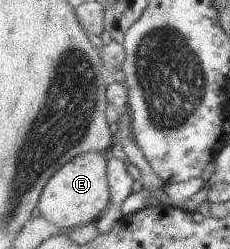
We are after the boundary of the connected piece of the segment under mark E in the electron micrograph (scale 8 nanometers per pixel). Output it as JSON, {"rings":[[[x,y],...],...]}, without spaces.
{"rings":[[[91,152],[76,157],[48,181],[40,197],[40,213],[63,229],[96,222],[112,203],[108,173],[108,160],[103,153]]]}

